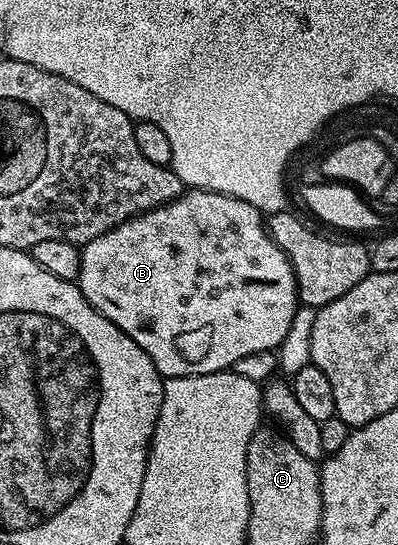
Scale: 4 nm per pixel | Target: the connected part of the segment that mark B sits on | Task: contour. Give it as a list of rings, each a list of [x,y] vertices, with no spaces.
[[[203,188],[183,191],[181,196],[161,204],[159,208],[142,212],[138,216],[133,216],[131,220],[124,221],[120,226],[109,228],[104,234],[81,245],[81,249],[82,261],[76,283],[84,294],[84,298],[88,298],[91,306],[100,310],[100,314],[104,314],[108,322],[120,326],[120,330],[124,330],[124,334],[128,334],[128,338],[132,338],[132,342],[136,342],[136,346],[140,346],[140,350],[144,350],[144,354],[152,358],[156,370],[164,378],[216,374],[233,369],[234,364],[240,362],[240,358],[253,352],[274,352],[278,348],[281,349],[284,345],[284,336],[292,325],[293,315],[296,314],[300,305],[298,287],[290,259],[271,238],[263,212],[256,206],[228,194],[209,192]]]

